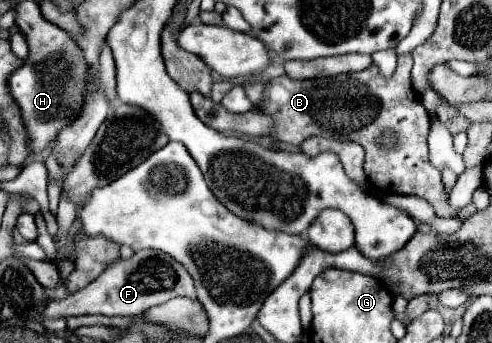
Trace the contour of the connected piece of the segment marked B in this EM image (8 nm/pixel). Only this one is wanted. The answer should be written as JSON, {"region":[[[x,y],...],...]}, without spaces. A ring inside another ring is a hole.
{"region":[[[403,54],[399,56],[397,70],[391,80],[381,76],[375,66],[369,66],[363,72],[315,80],[291,80],[289,76],[279,76],[265,84],[263,100],[257,110],[267,110],[273,118],[269,136],[291,146],[301,146],[311,136],[361,144],[365,150],[364,173],[377,192],[389,188],[389,194],[421,196],[435,208],[437,216],[449,218],[455,216],[457,210],[449,208],[441,174],[427,158],[427,134],[431,122],[419,94],[411,88],[411,66],[413,58]],[[385,130],[397,134],[397,146],[393,150],[385,150],[377,142]]]}

